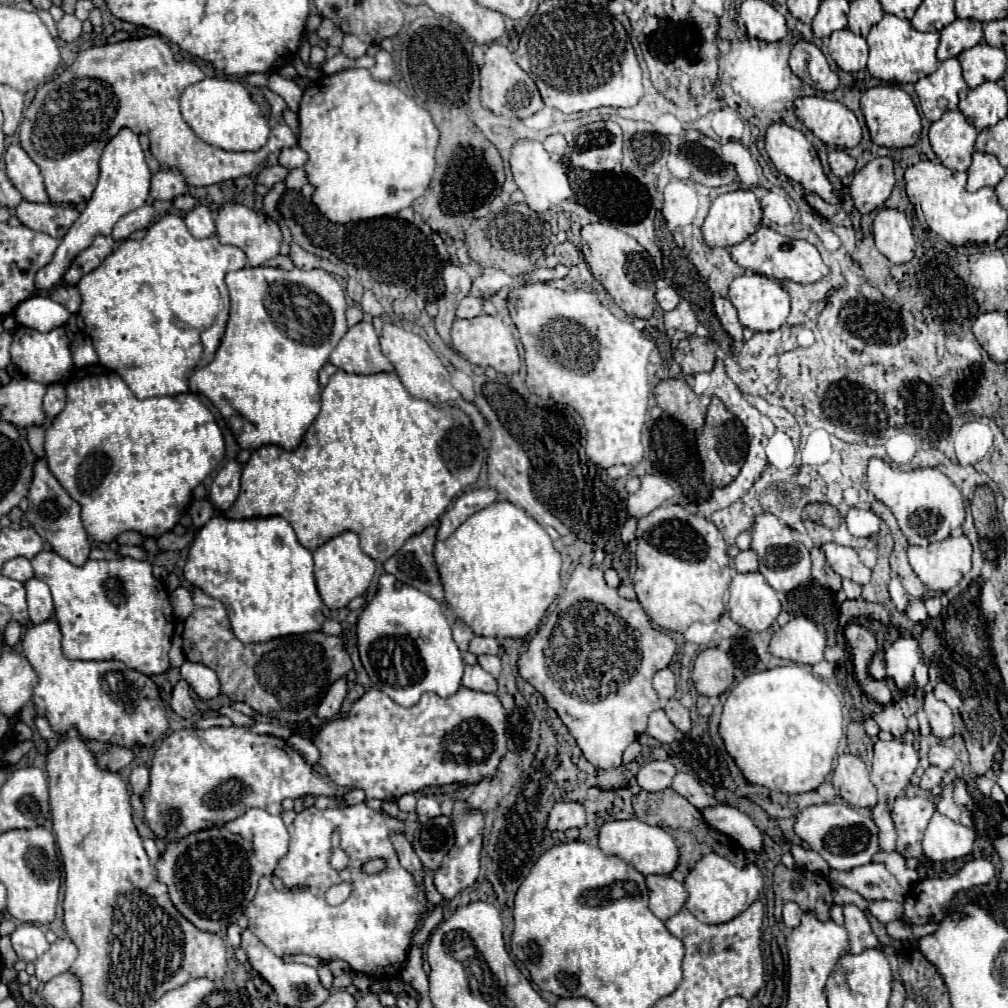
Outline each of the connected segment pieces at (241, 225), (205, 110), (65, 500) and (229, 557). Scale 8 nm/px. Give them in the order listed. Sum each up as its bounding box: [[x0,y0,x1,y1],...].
[[216,203,282,267],[180,77,268,151],[26,459,90,567],[184,517,330,643]]

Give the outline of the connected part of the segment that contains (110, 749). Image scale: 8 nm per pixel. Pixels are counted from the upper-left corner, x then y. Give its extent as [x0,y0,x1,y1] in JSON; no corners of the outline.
[86,741,132,771]

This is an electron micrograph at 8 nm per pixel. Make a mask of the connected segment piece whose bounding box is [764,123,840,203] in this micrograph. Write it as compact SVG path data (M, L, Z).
M772 123L766 133L764 133L764 149L770 157L770 161L774 163L774 167L778 169L778 173L786 175L788 179L800 183L806 191L820 195L824 201L828 203L838 203L840 197L836 193L836 189L832 187L832 183L828 181L828 177L822 171L820 159L816 155L816 149L812 147L812 143L802 135L802 131L788 127L786 123Z

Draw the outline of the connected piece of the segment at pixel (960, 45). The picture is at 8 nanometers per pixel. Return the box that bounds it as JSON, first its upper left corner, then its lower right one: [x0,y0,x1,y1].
[936,19,982,61]

